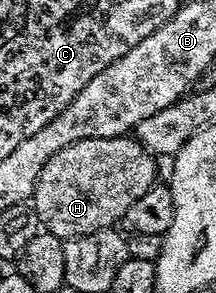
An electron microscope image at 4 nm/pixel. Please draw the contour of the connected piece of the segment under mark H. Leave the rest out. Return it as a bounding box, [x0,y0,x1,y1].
[31,134,157,240]

